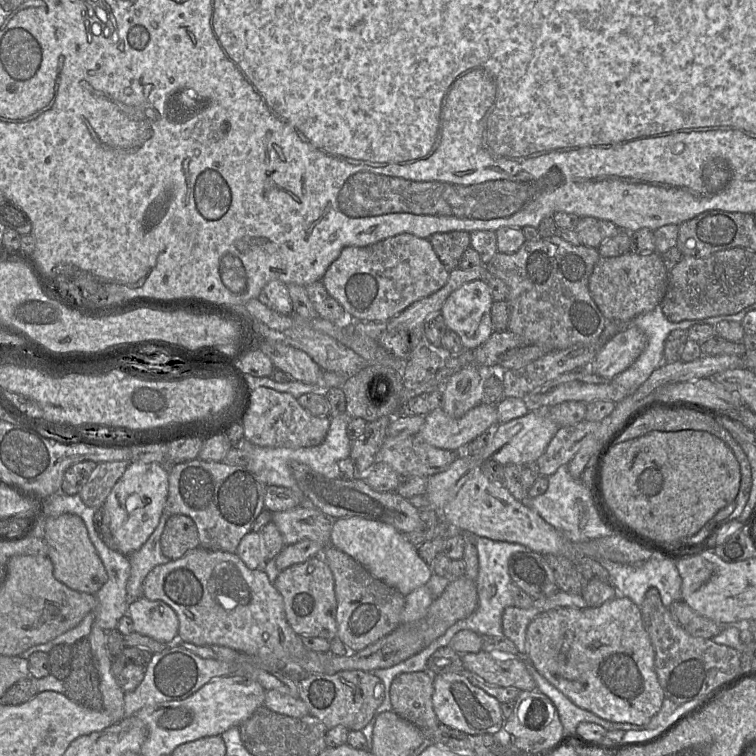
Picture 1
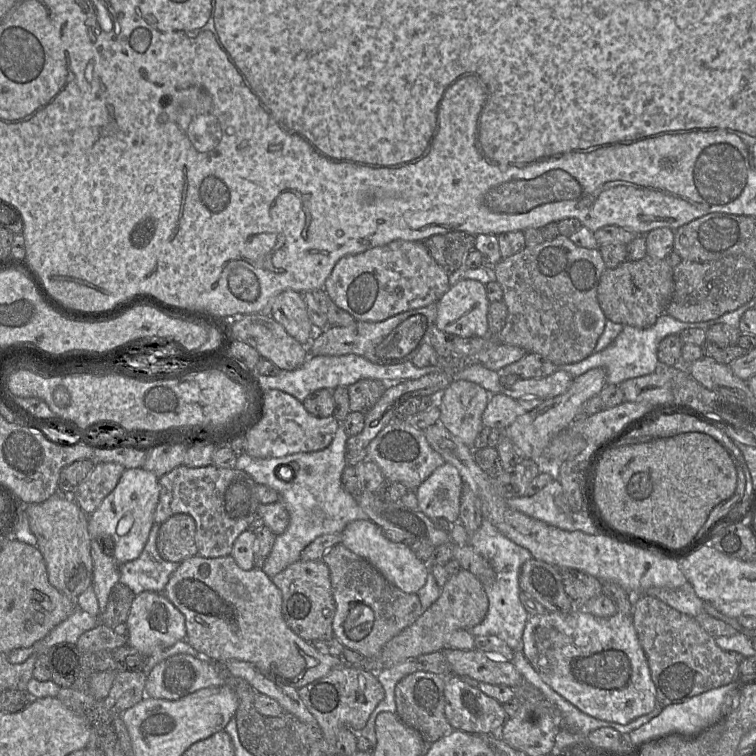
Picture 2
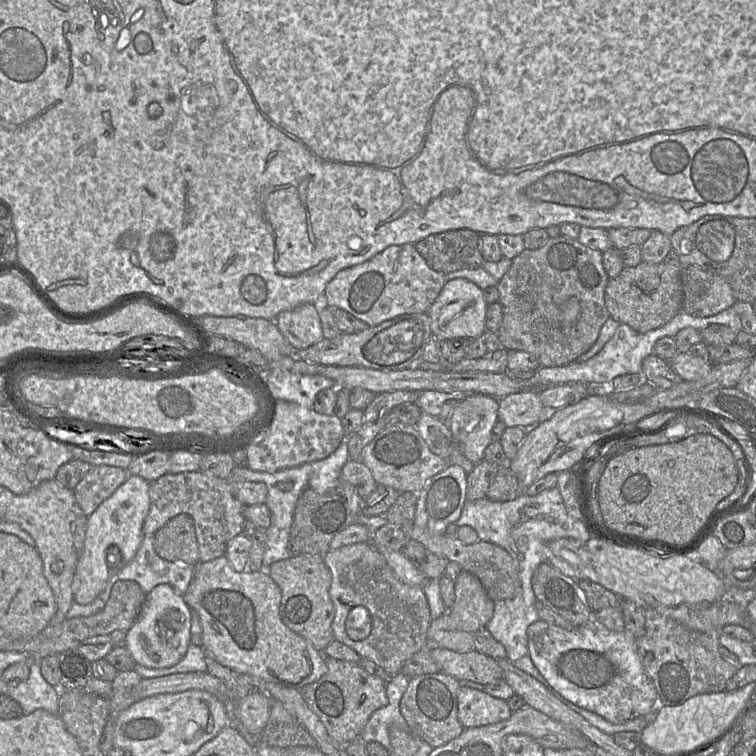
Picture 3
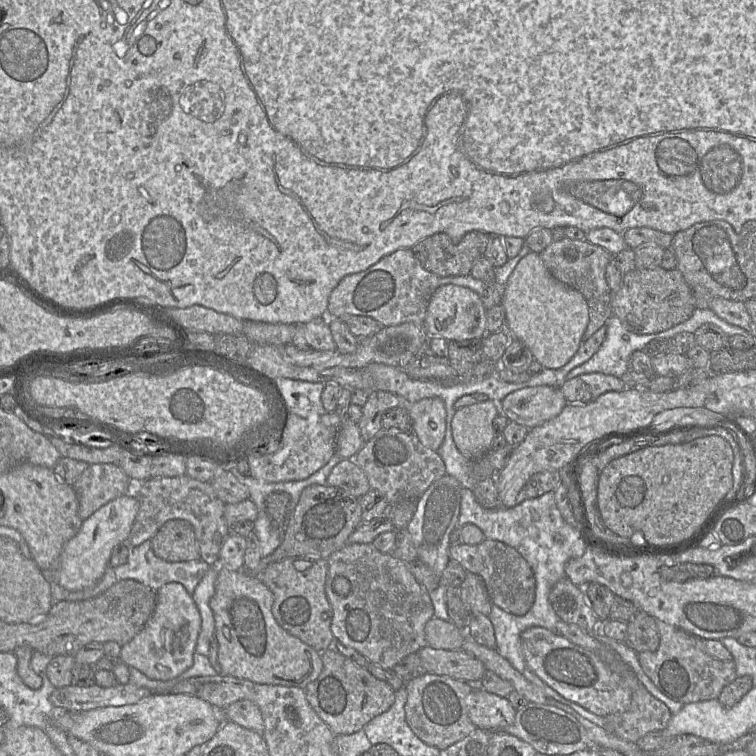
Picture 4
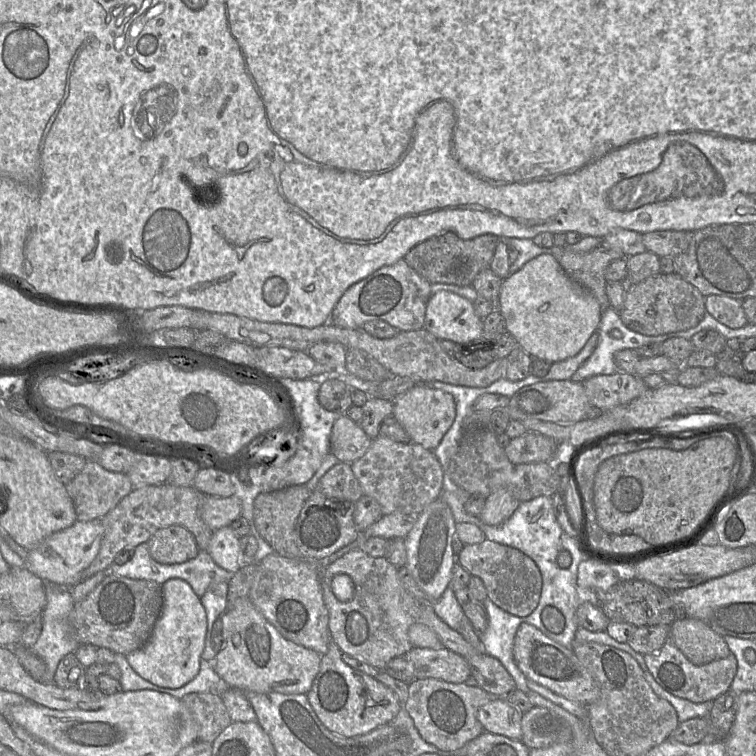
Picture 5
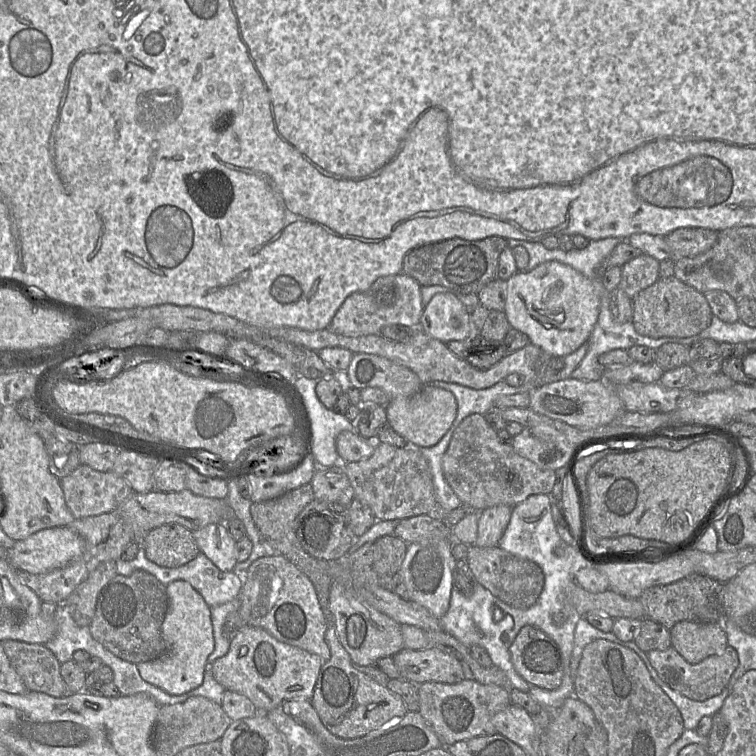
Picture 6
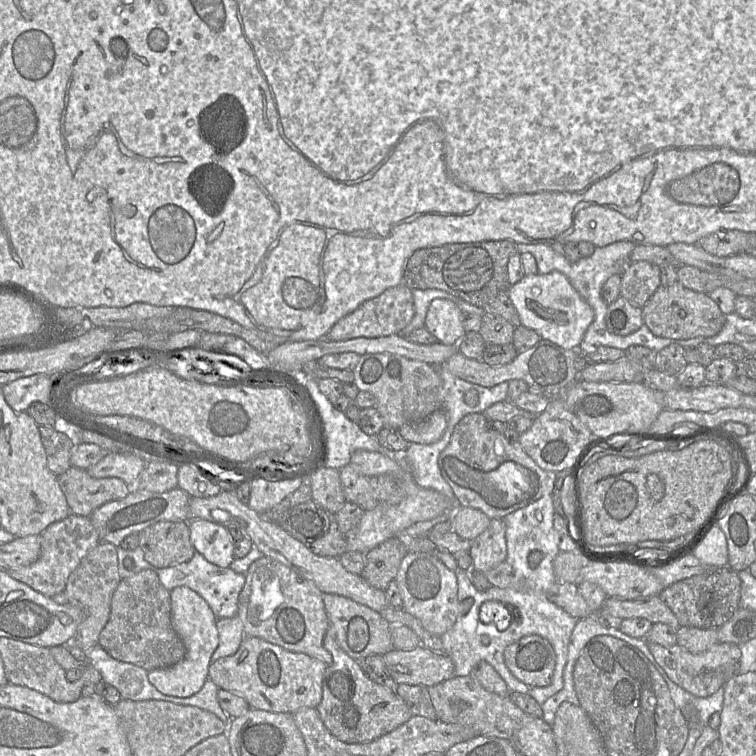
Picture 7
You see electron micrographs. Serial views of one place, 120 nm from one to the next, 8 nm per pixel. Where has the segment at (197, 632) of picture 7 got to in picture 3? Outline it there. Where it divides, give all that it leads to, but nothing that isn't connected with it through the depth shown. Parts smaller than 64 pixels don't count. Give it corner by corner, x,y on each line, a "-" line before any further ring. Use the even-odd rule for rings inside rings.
159,584
147,595
133,626
126,635
126,648
139,665
168,668
176,665
190,644
192,609
170,584

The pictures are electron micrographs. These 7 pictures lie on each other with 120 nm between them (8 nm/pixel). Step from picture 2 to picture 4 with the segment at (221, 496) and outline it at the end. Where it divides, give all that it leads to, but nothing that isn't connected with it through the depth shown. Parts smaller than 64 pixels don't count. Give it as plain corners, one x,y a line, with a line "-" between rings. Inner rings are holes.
187,475
150,477
142,483
134,484
130,493
138,500
139,510
128,538
121,544
136,547
150,540
167,521
182,519
188,521
193,527
200,551
200,559
210,566
219,564
220,549
231,533
231,527
224,516
225,503
216,495
210,482
201,482

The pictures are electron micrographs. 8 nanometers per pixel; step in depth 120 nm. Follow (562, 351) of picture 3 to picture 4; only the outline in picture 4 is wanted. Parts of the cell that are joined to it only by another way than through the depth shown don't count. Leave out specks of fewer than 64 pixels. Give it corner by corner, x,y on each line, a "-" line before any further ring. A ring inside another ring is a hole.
567,237
553,241
539,254
544,266
555,279
579,291
585,297
589,309
589,322
583,341
589,339
613,315
612,291
606,280
606,267
614,256
603,247
587,240
572,240

